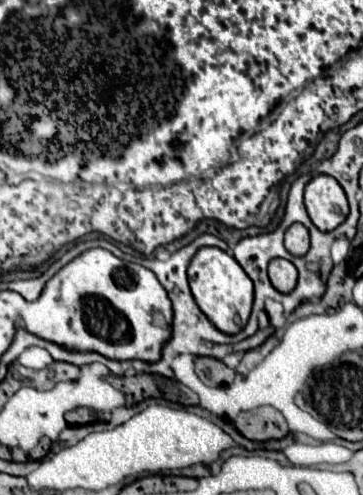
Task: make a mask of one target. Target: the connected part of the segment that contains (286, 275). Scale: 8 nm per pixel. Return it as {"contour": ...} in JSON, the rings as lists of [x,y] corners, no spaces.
{"contour":[[[271,259],[269,263],[269,279],[273,287],[281,293],[289,293],[297,285],[297,269],[287,259]]]}

